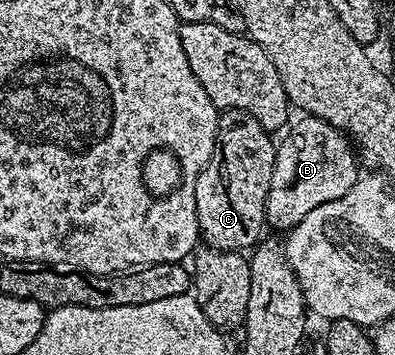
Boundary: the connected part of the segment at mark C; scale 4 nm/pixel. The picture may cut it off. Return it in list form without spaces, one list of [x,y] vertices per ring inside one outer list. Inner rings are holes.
[[[224,110],[218,116],[214,154],[194,182],[201,241],[217,250],[249,251],[258,245],[266,226],[266,201],[272,184],[276,142],[248,112]]]

